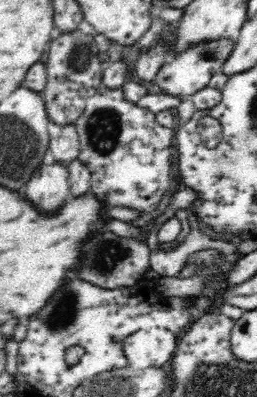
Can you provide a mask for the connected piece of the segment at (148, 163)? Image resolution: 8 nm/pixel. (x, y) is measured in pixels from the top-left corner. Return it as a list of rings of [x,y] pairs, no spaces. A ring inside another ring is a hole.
[[[105,86],[84,105],[84,111],[74,124],[78,134],[80,161],[90,172],[90,192],[106,207],[127,207],[142,215],[152,213],[158,207],[162,195],[170,193],[170,171],[172,171],[172,139],[175,133],[171,128],[162,127],[154,122],[154,114],[138,108],[127,101],[121,89],[110,91]]]

